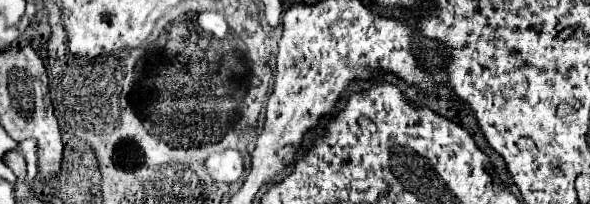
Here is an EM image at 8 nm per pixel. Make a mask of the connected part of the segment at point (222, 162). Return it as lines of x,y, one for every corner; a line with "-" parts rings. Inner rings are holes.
225,150
221,154
211,154
205,160
205,166
213,180
217,182
237,182
243,176
243,156
237,150

